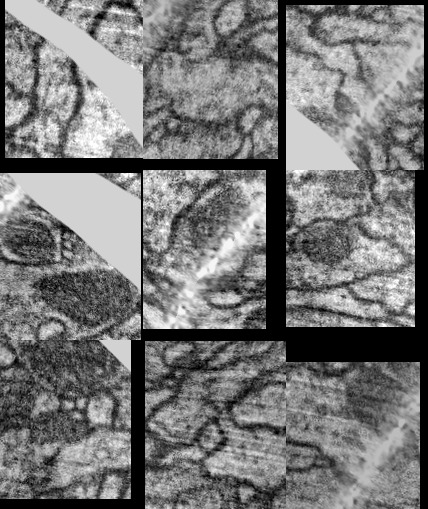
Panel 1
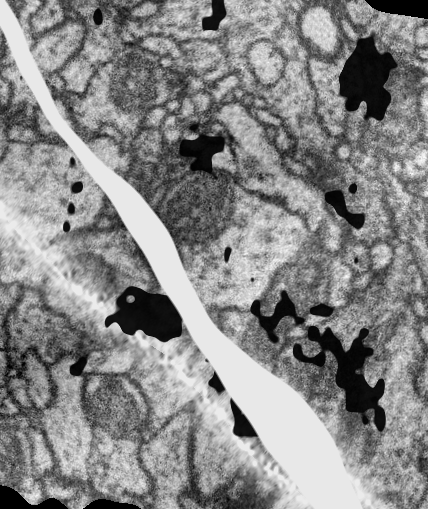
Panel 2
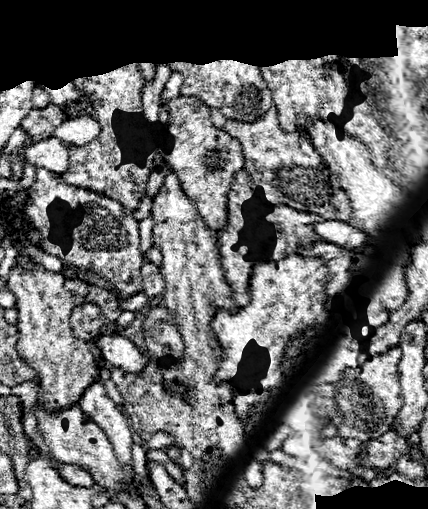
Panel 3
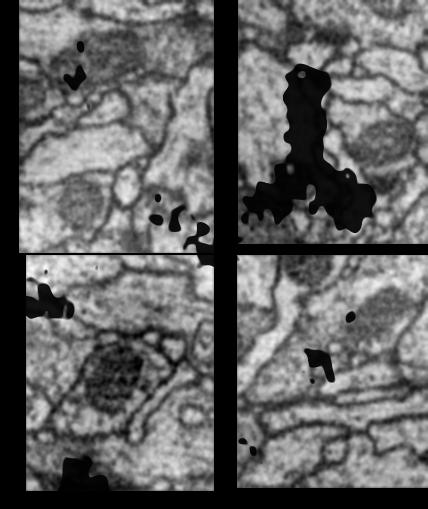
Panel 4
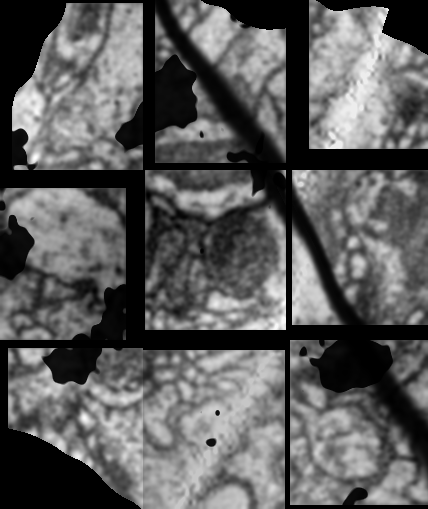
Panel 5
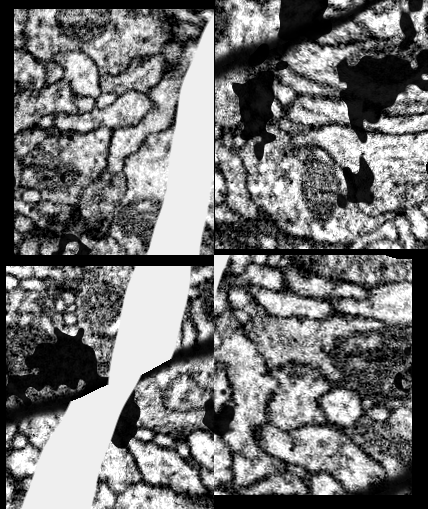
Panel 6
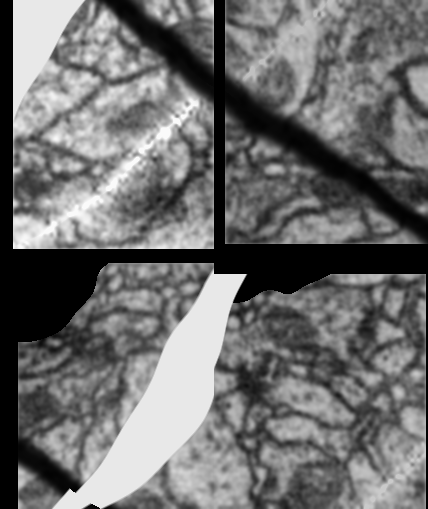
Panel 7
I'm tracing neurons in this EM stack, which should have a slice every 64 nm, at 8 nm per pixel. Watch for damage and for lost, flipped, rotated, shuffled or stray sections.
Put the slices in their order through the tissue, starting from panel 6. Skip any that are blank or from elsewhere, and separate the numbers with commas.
6, 1, 3, 4, 7, 2, 5

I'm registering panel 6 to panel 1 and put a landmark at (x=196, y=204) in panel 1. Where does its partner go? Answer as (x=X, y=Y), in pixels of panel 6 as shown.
(x=338, y=161)

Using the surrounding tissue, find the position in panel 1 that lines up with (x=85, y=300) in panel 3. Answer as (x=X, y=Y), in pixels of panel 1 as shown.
(x=175, y=35)

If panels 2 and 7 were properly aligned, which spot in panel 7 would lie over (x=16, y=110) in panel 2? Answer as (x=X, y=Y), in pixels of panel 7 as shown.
(x=248, y=389)

